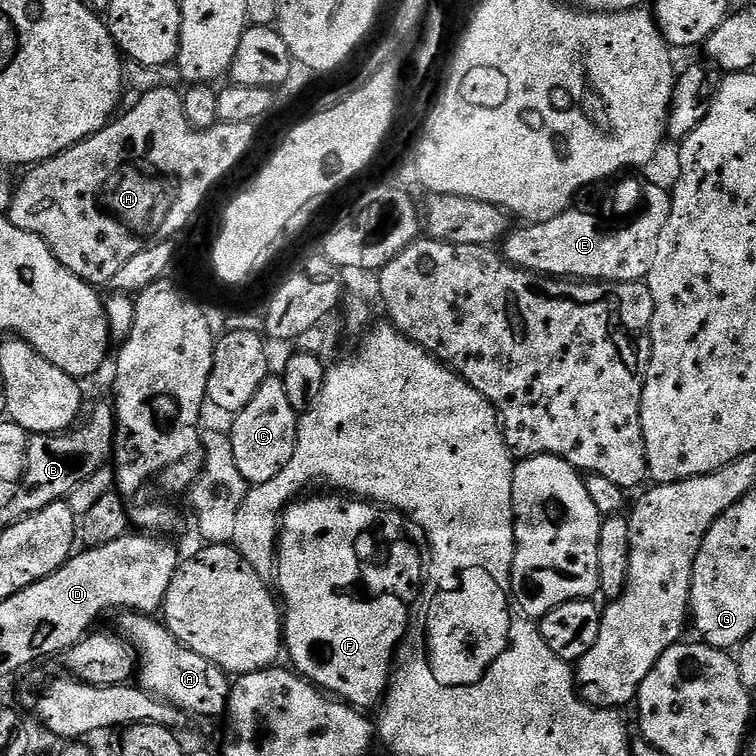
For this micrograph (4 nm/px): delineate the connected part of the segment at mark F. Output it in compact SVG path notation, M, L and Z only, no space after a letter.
M344 494L328 495L332 496L297 499L284 509L278 524L274 584L282 601L282 644L286 649L286 656L292 659L291 667L311 684L343 700L345 704L352 705L353 708L375 709L388 691L398 649L405 643L406 638L400 635L400 632L372 632L368 624L360 624L360 616L364 616L364 620L368 620L368 616L404 616L404 608L400 608L396 600L380 600L380 604L356 604L356 600L348 596L348 584L356 580L352 540L358 539L361 528L367 528L370 514L365 500L349 498Z

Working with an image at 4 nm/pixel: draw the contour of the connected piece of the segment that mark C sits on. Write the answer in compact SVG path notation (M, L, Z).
M276 374L269 375L268 379L262 382L262 386L258 386L258 394L254 394L254 398L250 398L250 402L242 411L235 413L230 433L234 465L237 466L248 486L265 484L270 482L270 478L278 478L278 474L282 474L286 462L290 462L290 458L294 458L297 423L298 413L294 410L294 406L290 406L290 398L286 398L286 386L283 379Z

